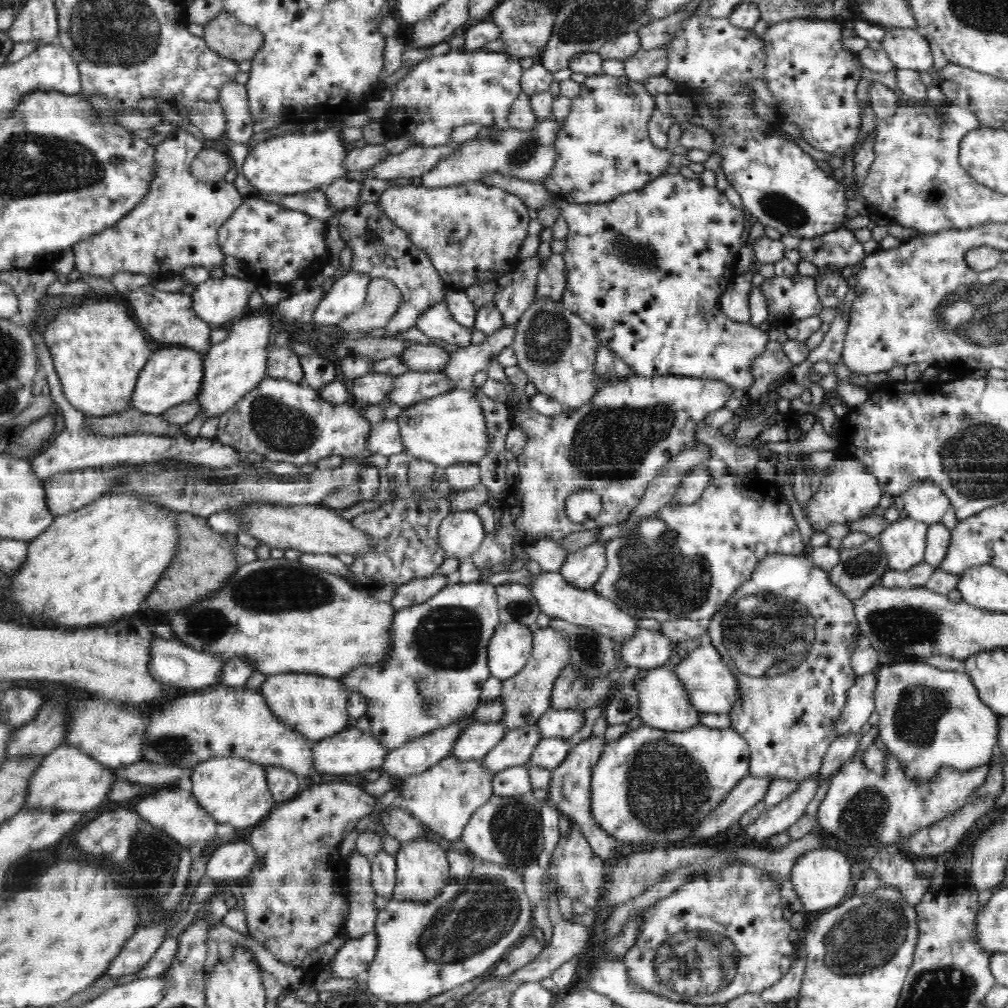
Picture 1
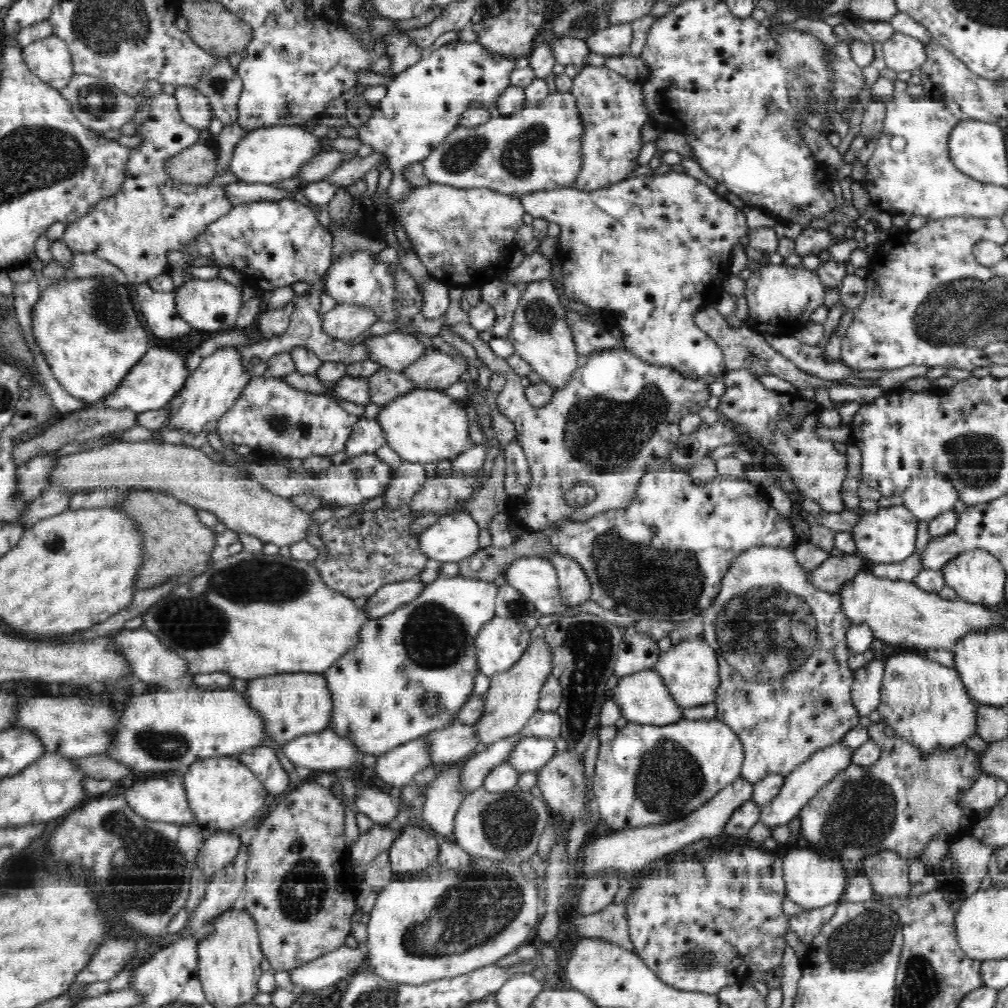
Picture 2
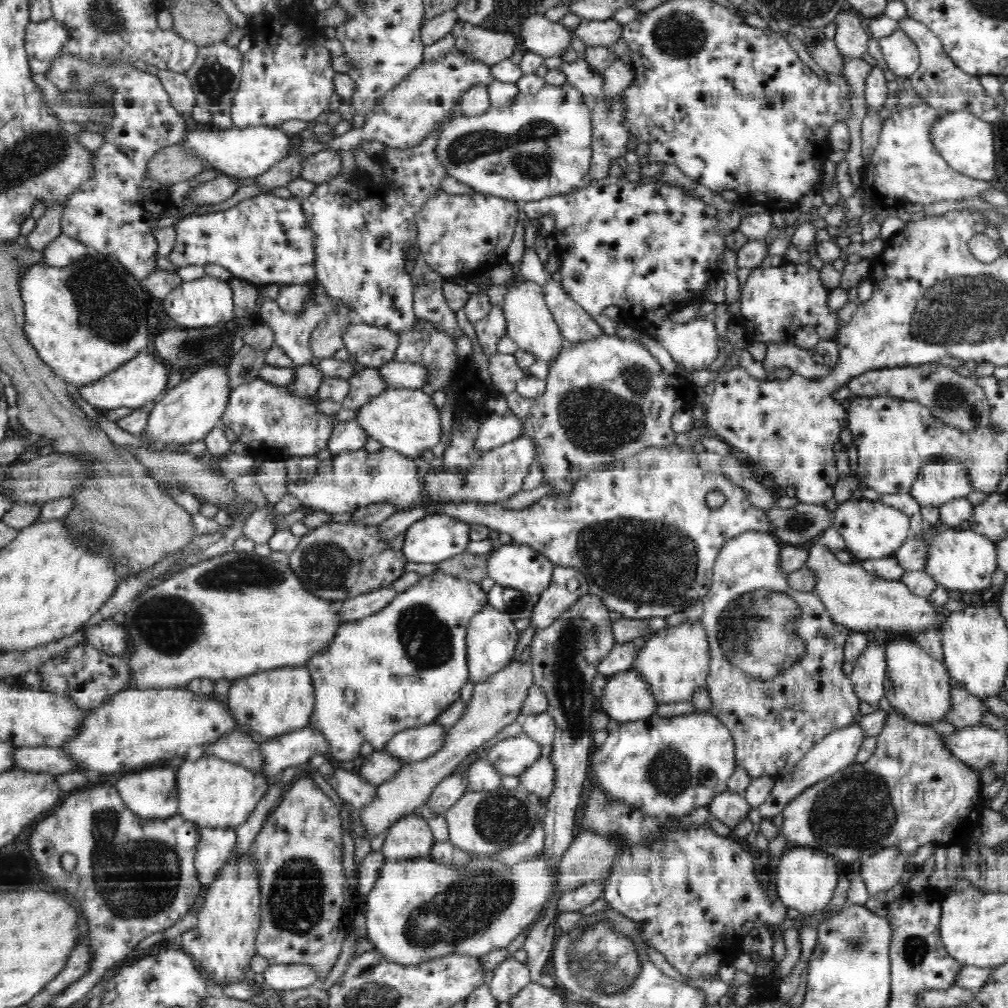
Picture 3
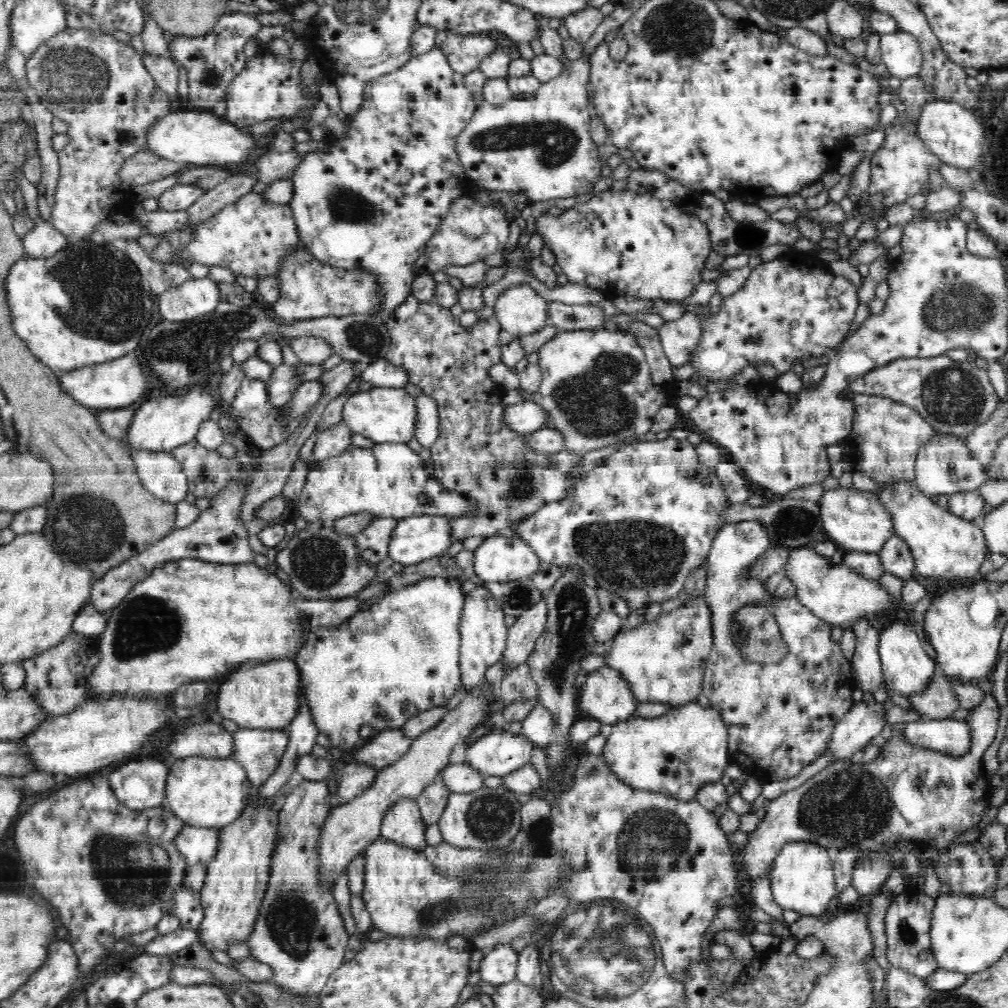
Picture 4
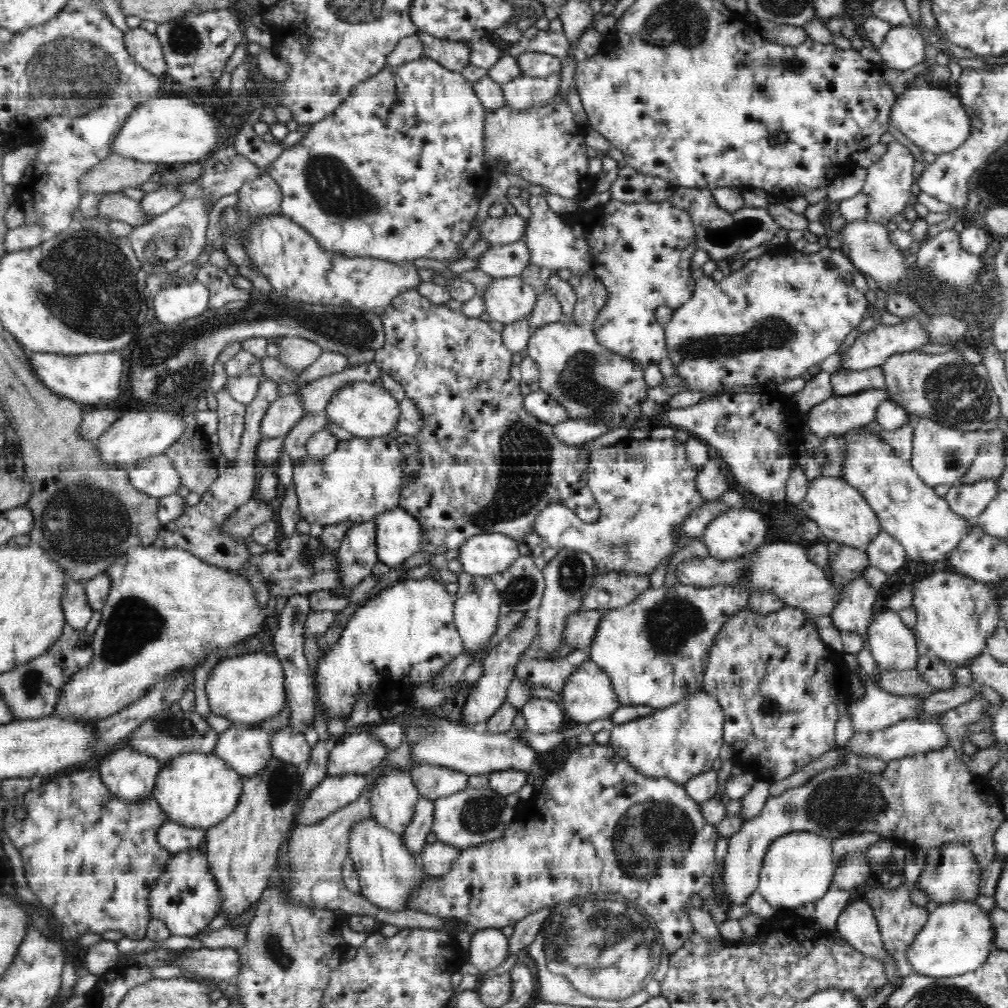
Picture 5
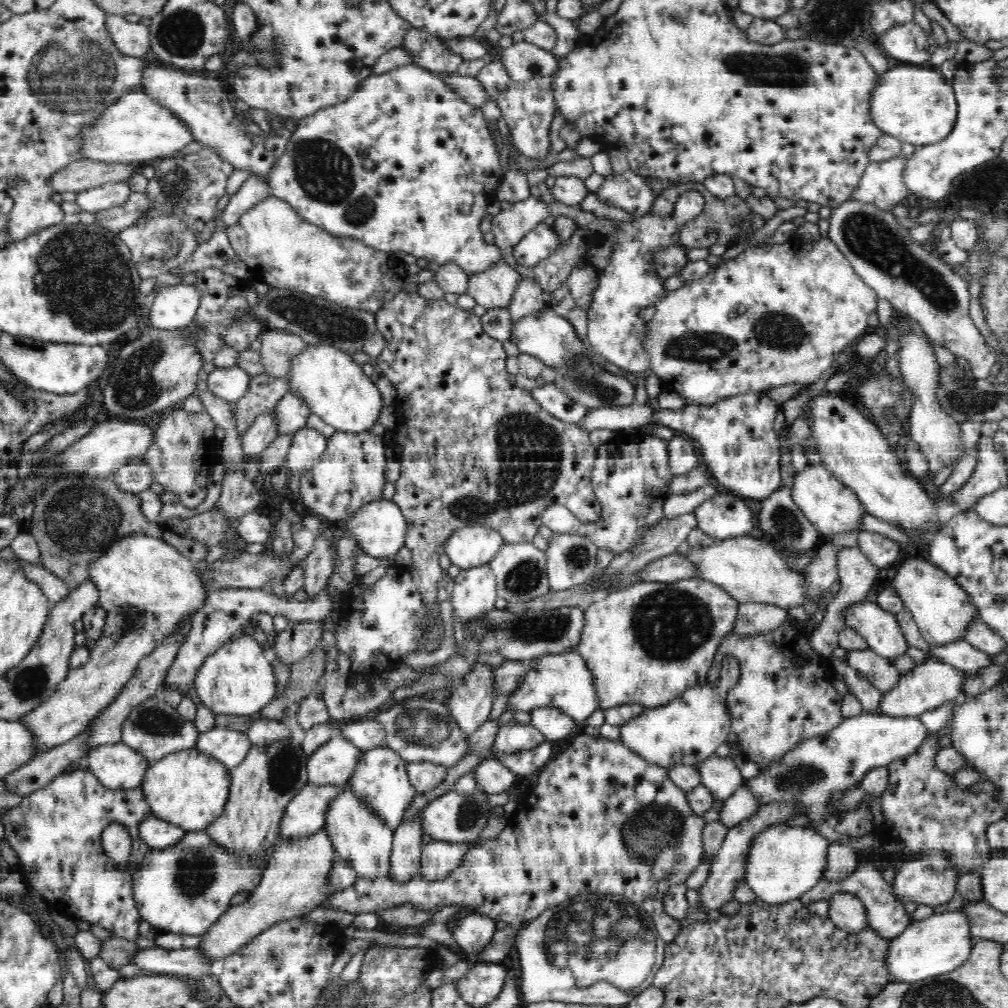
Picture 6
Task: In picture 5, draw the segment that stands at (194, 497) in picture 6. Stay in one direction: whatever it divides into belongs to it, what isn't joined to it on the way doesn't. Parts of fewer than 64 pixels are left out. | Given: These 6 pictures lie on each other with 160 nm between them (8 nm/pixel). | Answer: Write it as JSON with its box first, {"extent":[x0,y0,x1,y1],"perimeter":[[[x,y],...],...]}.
{"extent":[163,413,219,495],"perimeter":[[[195,413],[186,414],[185,431],[181,438],[163,453],[174,463],[180,484],[186,486],[189,492],[200,495],[208,492],[219,474],[216,470],[219,466],[214,466],[211,452],[204,452],[202,448],[202,444],[208,444],[208,439],[208,434],[198,426]]]}

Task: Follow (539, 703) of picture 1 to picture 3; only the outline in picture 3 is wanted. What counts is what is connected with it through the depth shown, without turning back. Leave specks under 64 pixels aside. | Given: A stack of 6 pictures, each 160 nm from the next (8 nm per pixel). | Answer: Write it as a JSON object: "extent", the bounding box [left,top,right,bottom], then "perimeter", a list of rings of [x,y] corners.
{"extent":[352,661,532,841],"perimeter":[[[512,661],[502,670],[489,676],[486,681],[475,683],[472,698],[467,703],[460,720],[446,728],[441,747],[424,760],[407,763],[394,778],[377,785],[378,792],[374,800],[359,810],[360,818],[355,820],[356,830],[352,835],[353,838],[361,837],[370,841],[382,835],[400,817],[413,814],[414,810],[422,807],[430,798],[433,788],[450,775],[468,754],[486,744],[505,726],[518,720],[524,699],[532,685],[531,661],[525,663]]]}

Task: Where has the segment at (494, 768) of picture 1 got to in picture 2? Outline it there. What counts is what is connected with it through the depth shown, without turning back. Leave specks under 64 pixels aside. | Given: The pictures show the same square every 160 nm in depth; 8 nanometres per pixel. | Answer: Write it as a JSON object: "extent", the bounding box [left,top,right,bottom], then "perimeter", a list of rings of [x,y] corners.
{"extent":[461,733,523,793],"perimeter":[[[517,733],[480,747],[476,755],[470,757],[461,770],[461,784],[466,793],[472,793],[482,787],[484,779],[492,767],[502,764],[508,755],[511,755],[513,746],[523,738],[522,734]]]}

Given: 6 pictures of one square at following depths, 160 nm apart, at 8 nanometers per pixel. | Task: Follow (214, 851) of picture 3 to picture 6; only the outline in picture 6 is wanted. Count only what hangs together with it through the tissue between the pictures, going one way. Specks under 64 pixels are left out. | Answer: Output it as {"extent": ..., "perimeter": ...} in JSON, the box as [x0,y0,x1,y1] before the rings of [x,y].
{"extent":[141,816,186,849],"perimeter":[[[150,816],[141,824],[141,840],[152,849],[172,847],[186,834],[180,826]]]}

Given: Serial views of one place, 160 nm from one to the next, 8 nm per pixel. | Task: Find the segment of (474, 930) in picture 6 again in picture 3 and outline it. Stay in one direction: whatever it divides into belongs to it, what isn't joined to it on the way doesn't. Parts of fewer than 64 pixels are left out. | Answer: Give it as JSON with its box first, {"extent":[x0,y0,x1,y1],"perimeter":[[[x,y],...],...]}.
{"extent":[488,956,532,1004],"perimeter":[[[513,956],[506,958],[489,976],[488,986],[498,1002],[510,1004],[512,998],[532,983],[529,968]]]}

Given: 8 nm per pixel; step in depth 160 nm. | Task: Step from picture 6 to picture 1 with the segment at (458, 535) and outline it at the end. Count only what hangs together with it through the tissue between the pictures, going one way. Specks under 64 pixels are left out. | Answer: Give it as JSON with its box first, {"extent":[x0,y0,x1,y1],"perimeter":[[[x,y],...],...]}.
{"extent":[527,571,642,644],"perimeter":[[[541,571],[533,575],[531,584],[527,587],[534,594],[534,599],[542,614],[549,617],[557,617],[575,625],[590,627],[590,630],[598,631],[598,634],[606,635],[615,641],[624,644],[626,639],[633,638],[642,629],[638,629],[638,618],[633,613],[626,612],[614,605],[613,601],[600,597],[593,589],[581,589],[571,585],[559,572]]]}

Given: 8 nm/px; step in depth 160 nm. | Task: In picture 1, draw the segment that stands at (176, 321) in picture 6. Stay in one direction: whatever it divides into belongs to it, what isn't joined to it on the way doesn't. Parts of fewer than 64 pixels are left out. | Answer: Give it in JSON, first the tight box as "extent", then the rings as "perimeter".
{"extent":[191,274,258,328],"perimeter":[[[225,274],[195,285],[191,294],[198,318],[213,328],[226,326],[248,311],[248,298],[258,287],[248,279]]]}

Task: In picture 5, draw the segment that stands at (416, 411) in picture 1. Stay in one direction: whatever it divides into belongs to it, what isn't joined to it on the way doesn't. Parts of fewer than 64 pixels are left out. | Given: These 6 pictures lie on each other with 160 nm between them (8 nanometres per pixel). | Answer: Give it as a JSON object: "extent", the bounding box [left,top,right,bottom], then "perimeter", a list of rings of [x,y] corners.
{"extent":[325,382,400,438],"perimeter":[[[373,382],[348,384],[328,401],[325,413],[330,423],[337,424],[356,437],[372,438],[387,435],[395,429],[400,416],[398,400],[382,386]]]}

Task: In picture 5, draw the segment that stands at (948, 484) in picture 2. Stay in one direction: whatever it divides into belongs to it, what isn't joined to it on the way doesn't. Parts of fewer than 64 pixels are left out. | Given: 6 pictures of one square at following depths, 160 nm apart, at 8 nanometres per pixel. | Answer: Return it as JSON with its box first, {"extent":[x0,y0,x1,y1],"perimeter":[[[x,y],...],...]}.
{"extent":[910,417,1006,488],"perimeter":[[[920,417],[916,419],[913,430],[913,452],[910,464],[923,482],[932,488],[939,484],[954,484],[964,476],[965,472],[970,470],[974,458],[978,455],[980,448],[983,448],[983,445],[1002,444],[1006,440],[1005,434],[999,428],[966,432],[938,423],[928,419],[928,417]]]}

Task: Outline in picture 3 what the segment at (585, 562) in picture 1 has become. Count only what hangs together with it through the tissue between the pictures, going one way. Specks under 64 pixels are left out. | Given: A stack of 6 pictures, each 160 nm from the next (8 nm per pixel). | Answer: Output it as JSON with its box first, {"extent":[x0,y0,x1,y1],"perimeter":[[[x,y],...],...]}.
{"extent":[527,565,588,631],"perimeter":[[[554,565],[549,587],[527,615],[532,628],[539,631],[550,626],[562,612],[574,606],[574,602],[588,593],[588,581],[579,570]]]}

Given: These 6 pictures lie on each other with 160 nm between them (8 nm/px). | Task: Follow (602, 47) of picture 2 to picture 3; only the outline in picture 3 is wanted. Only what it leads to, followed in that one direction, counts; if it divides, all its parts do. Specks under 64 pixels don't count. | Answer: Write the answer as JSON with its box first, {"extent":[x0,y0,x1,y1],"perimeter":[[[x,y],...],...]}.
{"extent":[574,19,622,48],"perimeter":[[[582,19],[574,32],[585,46],[605,46],[610,48],[621,39],[622,24],[614,19],[591,20]]]}

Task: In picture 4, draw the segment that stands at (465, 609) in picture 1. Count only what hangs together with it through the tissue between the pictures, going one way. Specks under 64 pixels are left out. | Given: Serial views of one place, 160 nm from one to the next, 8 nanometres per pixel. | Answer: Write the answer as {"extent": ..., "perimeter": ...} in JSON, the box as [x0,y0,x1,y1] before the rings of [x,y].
{"extent":[295,577,468,750],"perimeter":[[[442,577],[423,578],[414,584],[404,586],[398,590],[386,593],[380,602],[376,603],[368,610],[362,610],[351,616],[342,625],[336,627],[318,627],[312,629],[307,636],[306,644],[302,645],[302,652],[295,656],[295,663],[301,672],[301,687],[306,693],[306,702],[310,705],[310,714],[314,717],[314,726],[318,727],[318,732],[326,734],[331,740],[330,748],[336,750],[350,750],[354,744],[360,740],[358,730],[362,724],[369,724],[372,730],[394,730],[399,729],[408,719],[420,715],[424,710],[430,710],[432,706],[445,706],[447,700],[452,698],[454,690],[461,686],[460,666],[460,645],[461,638],[459,628],[461,624],[461,612],[465,607],[468,594],[462,591],[461,583],[458,579],[447,579]]]}

